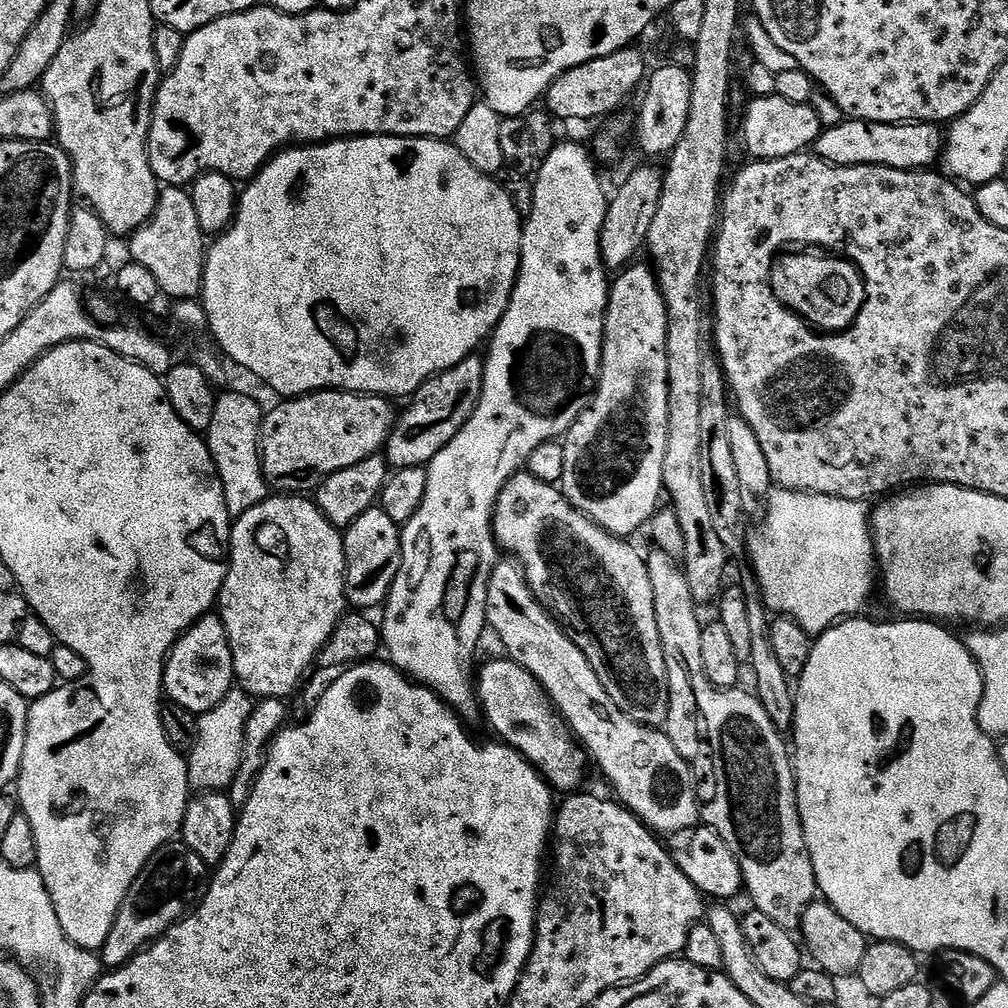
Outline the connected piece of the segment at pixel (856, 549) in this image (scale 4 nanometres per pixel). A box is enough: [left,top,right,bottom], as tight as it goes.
[746,488,878,638]

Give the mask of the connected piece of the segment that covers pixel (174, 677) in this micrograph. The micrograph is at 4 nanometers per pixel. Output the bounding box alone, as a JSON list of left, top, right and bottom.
[164,614,237,714]

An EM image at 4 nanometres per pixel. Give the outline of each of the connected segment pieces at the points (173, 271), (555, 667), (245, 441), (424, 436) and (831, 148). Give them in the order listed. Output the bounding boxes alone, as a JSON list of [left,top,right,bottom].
[[127,186,206,302],[486,563,702,838],[206,391,270,518],[386,354,484,469],[814,119,942,172]]

